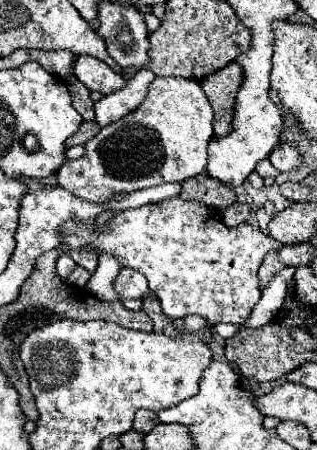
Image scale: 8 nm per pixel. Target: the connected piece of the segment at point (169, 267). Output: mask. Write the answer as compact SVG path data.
M180 196L162 200L160 204L146 204L134 210L124 210L118 216L110 220L110 224L102 226L100 232L96 232L96 224L92 228L80 228L80 224L68 224L64 234L64 250L82 248L86 244L92 244L98 254L108 252L120 260L122 266L140 270L150 290L160 298L162 312L172 318L180 320L190 314L204 316L208 320L208 326L214 326L218 322L230 322L230 324L244 324L256 302L260 300L260 280L258 280L258 268L262 264L262 258L268 250L278 250L280 244L266 236L260 228L252 224L240 224L238 228L226 228L220 222L220 212L214 208L208 208L200 202L186 202Z

